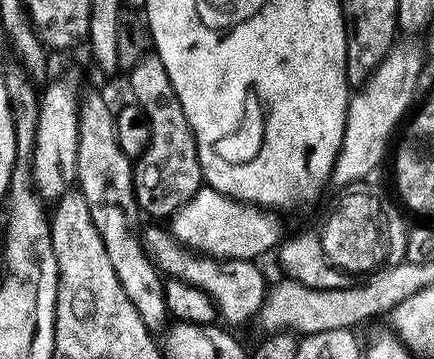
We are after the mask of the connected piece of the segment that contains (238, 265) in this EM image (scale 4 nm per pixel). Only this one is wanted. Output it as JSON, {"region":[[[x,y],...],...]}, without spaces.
{"region":[[[152,224],[148,231],[143,231],[142,245],[148,251],[149,258],[169,279],[188,282],[197,286],[202,292],[212,297],[219,317],[229,327],[237,328],[243,322],[248,322],[260,313],[260,306],[264,303],[266,285],[264,274],[259,270],[255,261],[246,258],[210,258],[195,253],[186,246],[181,246],[167,229],[160,224]]]}

